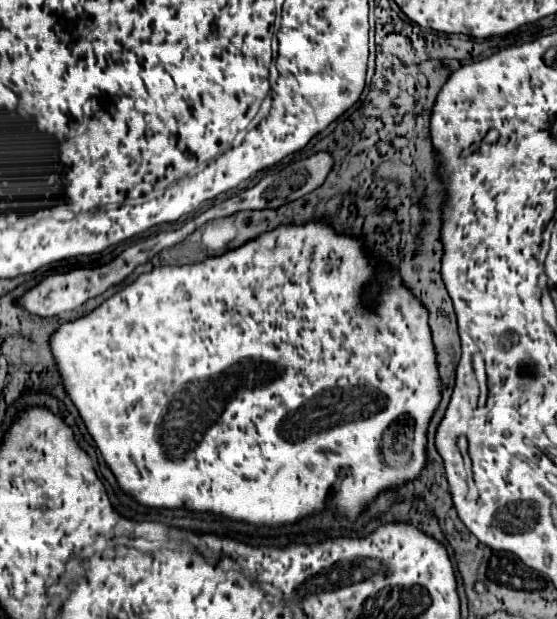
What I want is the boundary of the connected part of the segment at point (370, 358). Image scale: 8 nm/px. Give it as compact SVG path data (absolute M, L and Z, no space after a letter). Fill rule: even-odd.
M324 222L278 226L272 232L266 232L256 240L240 246L238 250L230 250L222 256L206 258L204 262L188 266L154 268L152 272L138 276L136 282L128 284L122 292L108 298L88 316L62 324L60 330L50 340L58 372L62 374L66 392L76 404L90 436L94 438L106 464L114 472L120 488L144 506L156 506L156 508L186 506L196 512L212 512L232 520L246 520L250 524L274 526L274 524L292 524L304 518L306 514L322 510L324 506L328 506L328 492L334 492L332 496L334 514L346 516L350 522L354 522L356 516L366 508L366 504L372 502L376 494L380 494L384 488L392 488L406 480L418 478L426 464L426 452L424 452L426 428L432 418L432 412L440 404L440 376L436 368L436 352L428 326L428 312L422 306L422 302L412 298L410 290L402 286L400 276L396 272L384 276L384 290L380 294L380 304L376 306L376 310L374 312L366 310L360 304L360 292L362 286L374 278L372 266L374 262L364 252L362 240L354 240L350 236L338 236ZM210 362L224 362L224 374L212 378ZM224 376L226 378L242 376L242 382L238 384L238 388L228 392L224 388ZM398 418L412 420L414 436L410 446L398 448L398 456L410 456L408 462L404 466L390 466L384 460L382 438Z

